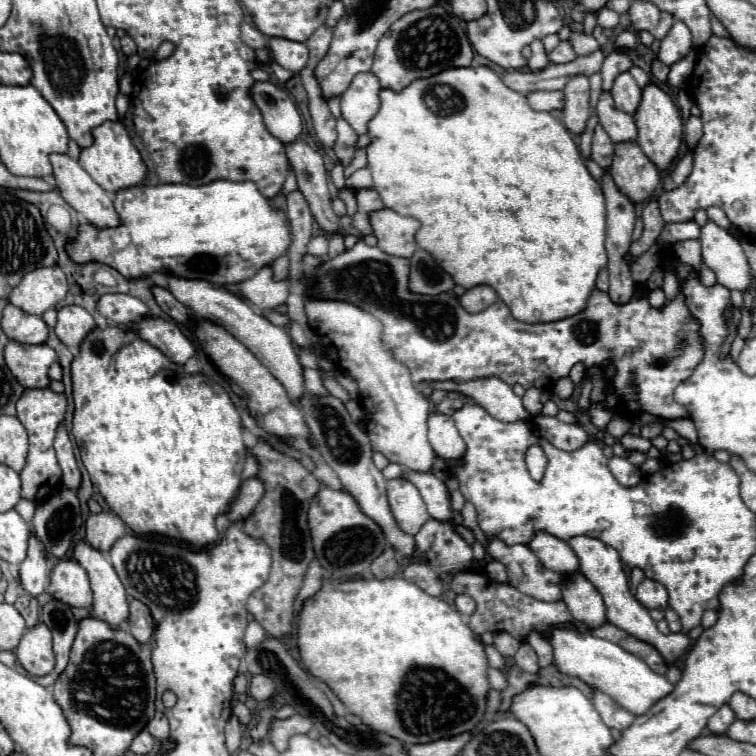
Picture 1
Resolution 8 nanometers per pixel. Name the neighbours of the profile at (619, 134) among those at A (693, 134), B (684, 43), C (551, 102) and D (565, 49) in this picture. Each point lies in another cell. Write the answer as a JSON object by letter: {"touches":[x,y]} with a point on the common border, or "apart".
{"A":"apart","B":"apart","C":"apart","D":"apart"}

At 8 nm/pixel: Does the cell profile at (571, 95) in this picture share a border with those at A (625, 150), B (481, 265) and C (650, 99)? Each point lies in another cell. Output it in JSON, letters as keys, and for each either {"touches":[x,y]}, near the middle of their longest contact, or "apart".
{"A":"apart","B":{"touches":[568,130]},"C":"apart"}

